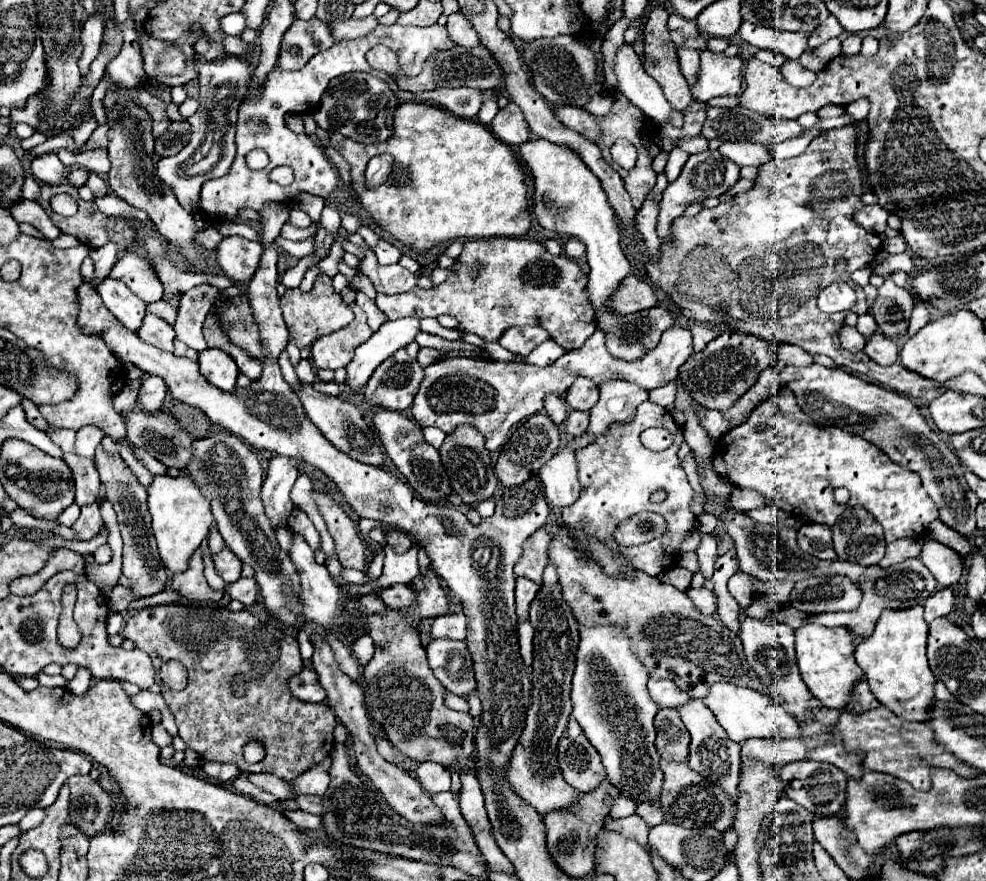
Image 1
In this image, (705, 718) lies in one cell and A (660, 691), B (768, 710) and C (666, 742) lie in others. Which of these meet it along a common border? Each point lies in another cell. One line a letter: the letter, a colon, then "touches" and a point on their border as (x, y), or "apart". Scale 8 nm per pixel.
A: touches (683, 704)
B: touches (719, 723)
C: touches (687, 730)

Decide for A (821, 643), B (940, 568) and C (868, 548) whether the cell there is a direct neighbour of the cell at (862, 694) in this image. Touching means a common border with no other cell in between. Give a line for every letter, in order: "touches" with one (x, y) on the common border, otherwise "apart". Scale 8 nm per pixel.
A: touches (851, 690)
B: apart
C: apart

